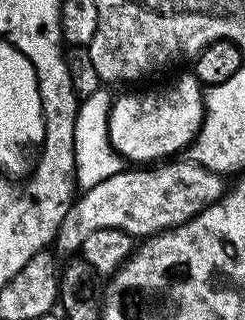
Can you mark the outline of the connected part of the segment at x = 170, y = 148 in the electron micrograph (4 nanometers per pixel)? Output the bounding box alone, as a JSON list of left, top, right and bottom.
[108,71,206,163]

